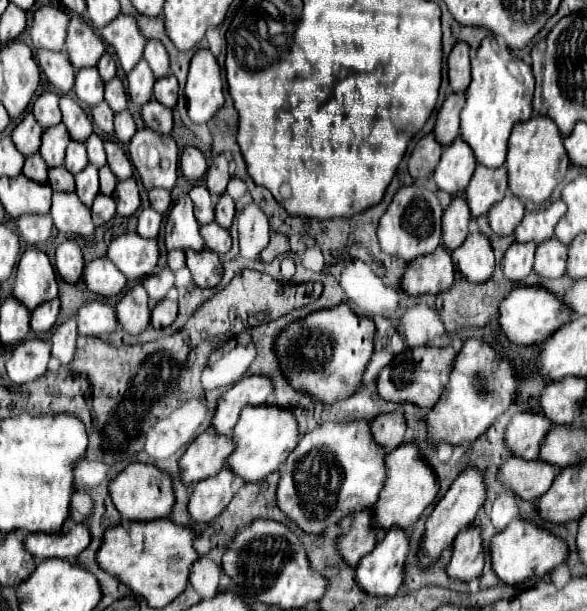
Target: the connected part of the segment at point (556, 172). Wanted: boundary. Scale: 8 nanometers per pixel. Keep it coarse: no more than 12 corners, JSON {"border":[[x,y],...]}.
{"border":[[544,115],[512,129],[508,189],[544,203],[570,159]]}

